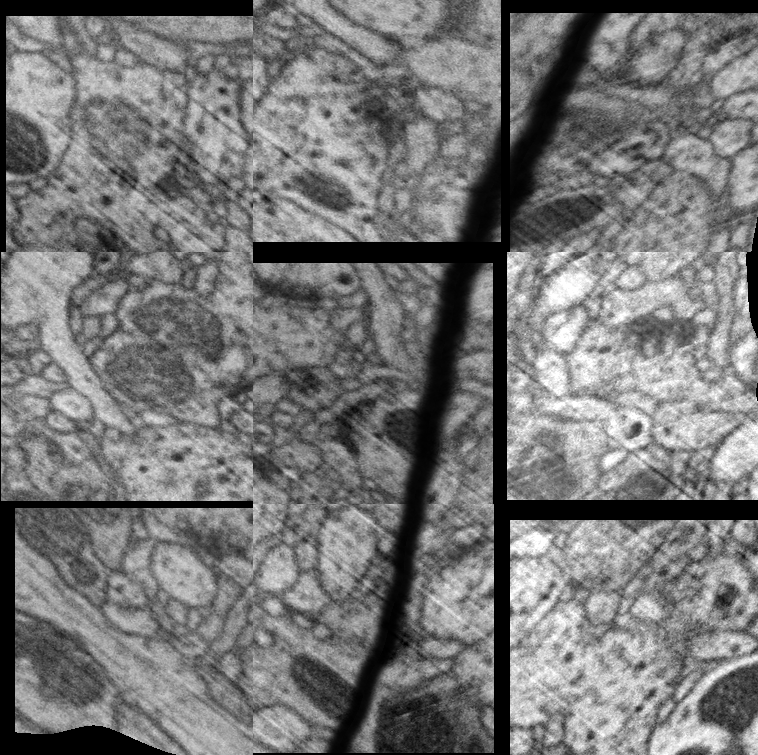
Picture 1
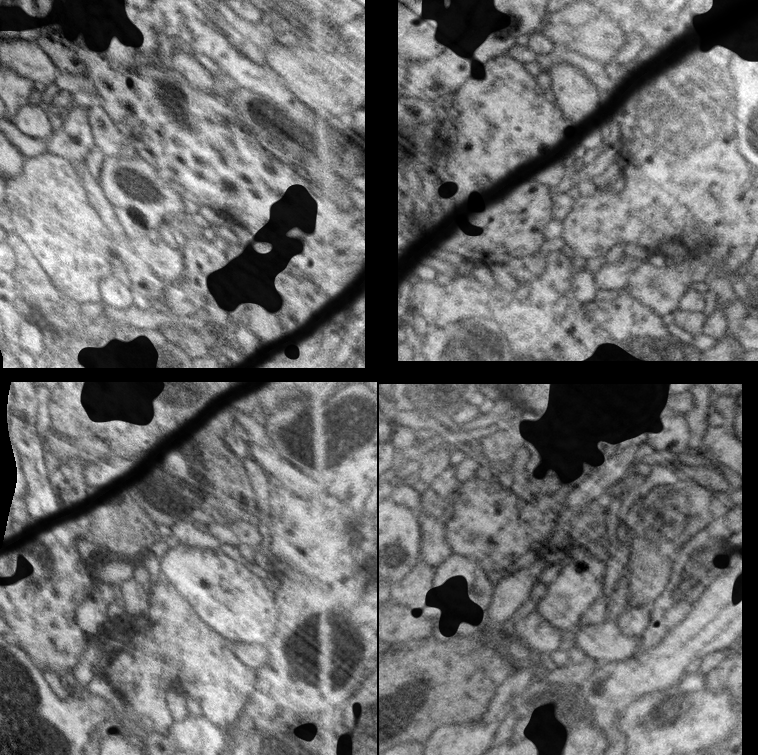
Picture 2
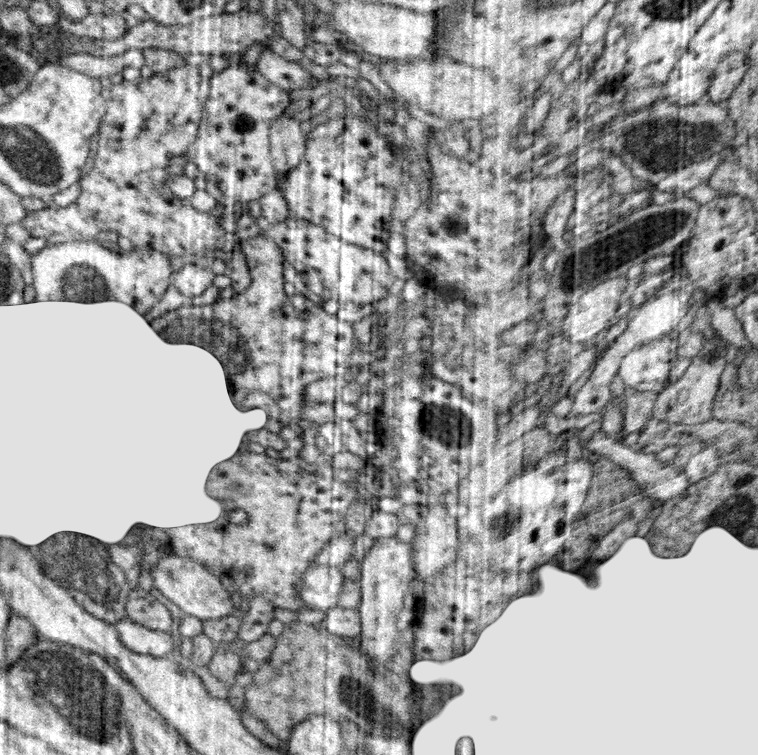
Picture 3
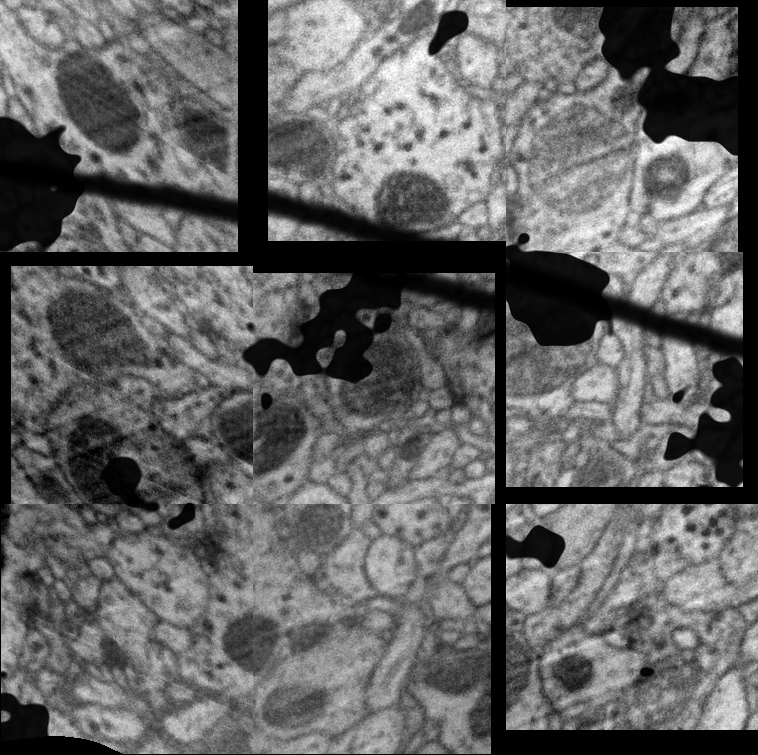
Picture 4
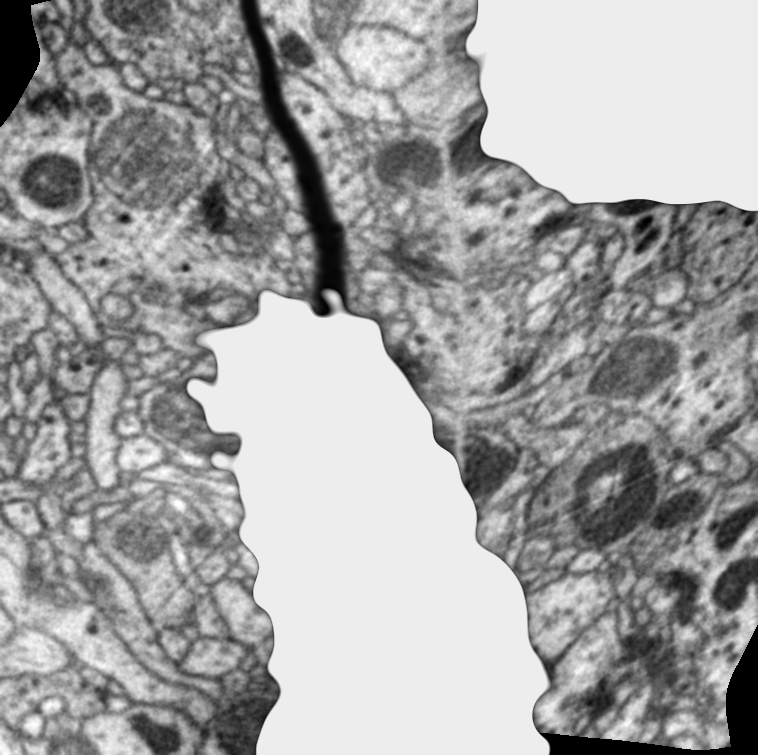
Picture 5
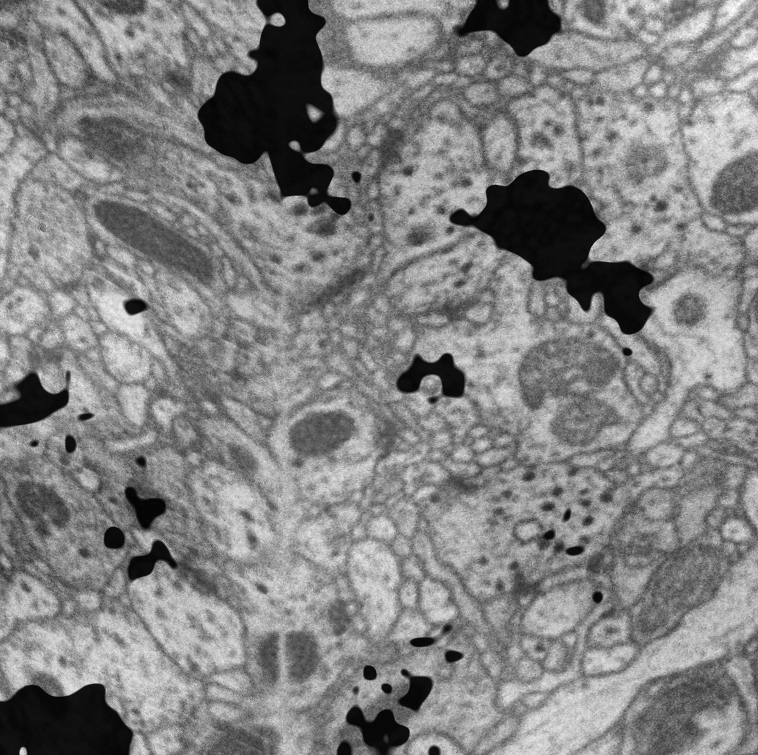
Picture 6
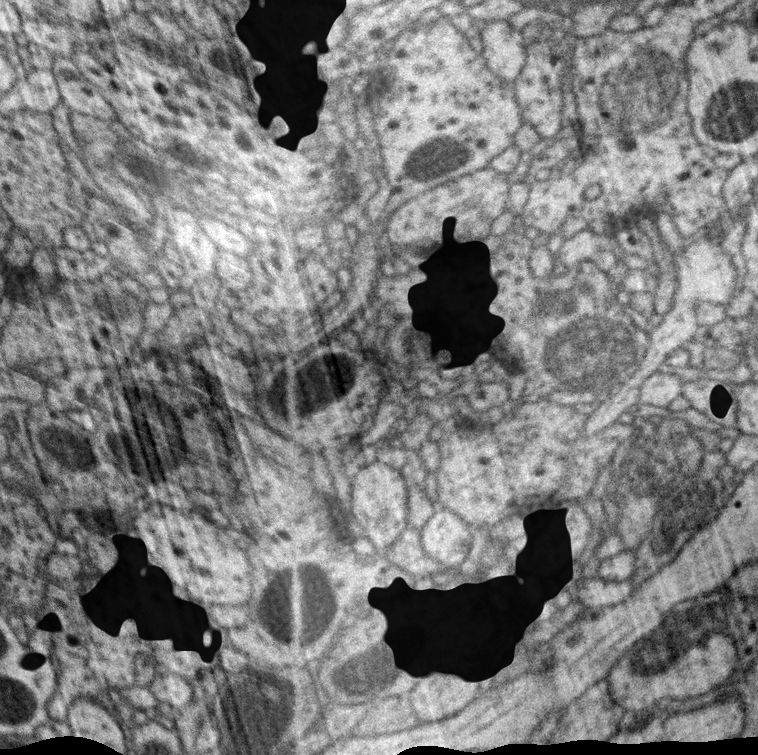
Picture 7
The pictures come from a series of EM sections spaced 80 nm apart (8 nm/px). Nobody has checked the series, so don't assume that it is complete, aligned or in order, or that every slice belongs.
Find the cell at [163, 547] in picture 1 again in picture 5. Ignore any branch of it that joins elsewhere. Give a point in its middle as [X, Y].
[253, 622]

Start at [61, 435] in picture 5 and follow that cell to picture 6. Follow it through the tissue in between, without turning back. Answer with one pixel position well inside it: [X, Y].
[754, 498]

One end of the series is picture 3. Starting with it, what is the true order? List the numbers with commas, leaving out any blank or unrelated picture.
3, 6, 1, 7, 2, 5, 4

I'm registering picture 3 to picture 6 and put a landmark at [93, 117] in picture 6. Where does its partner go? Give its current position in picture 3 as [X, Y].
[692, 125]

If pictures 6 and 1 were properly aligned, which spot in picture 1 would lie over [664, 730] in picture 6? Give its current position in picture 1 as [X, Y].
[60, 683]

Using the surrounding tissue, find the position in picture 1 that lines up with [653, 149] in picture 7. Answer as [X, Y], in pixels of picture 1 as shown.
[101, 186]

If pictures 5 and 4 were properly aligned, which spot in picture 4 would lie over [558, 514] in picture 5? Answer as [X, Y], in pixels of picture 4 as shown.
[170, 485]

